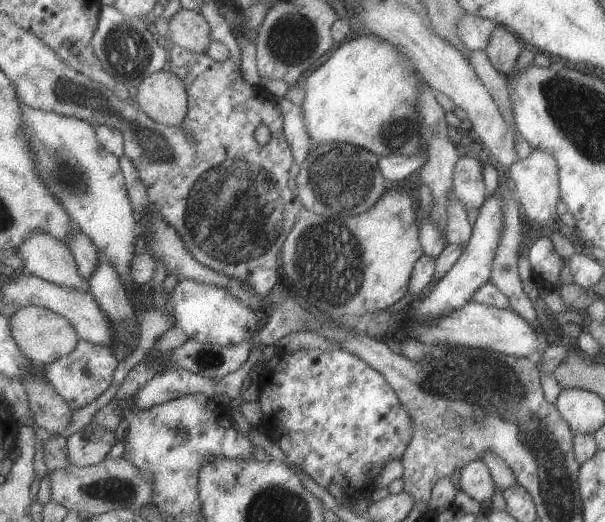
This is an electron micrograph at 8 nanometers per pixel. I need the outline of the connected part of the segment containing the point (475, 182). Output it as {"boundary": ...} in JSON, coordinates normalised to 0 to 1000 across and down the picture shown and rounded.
{"boundary":[[[762,293],[749,322],[749,377],[755,379],[774,404],[792,400],[800,387],[802,360],[795,324],[800,316],[787,299]]]}

